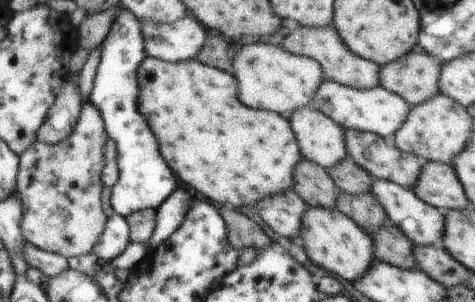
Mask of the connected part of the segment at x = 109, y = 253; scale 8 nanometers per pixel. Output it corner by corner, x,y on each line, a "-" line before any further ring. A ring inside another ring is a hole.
114,213
107,220
107,228
103,232
102,240
95,247
95,254
106,261
119,257
131,243
131,226
121,214

